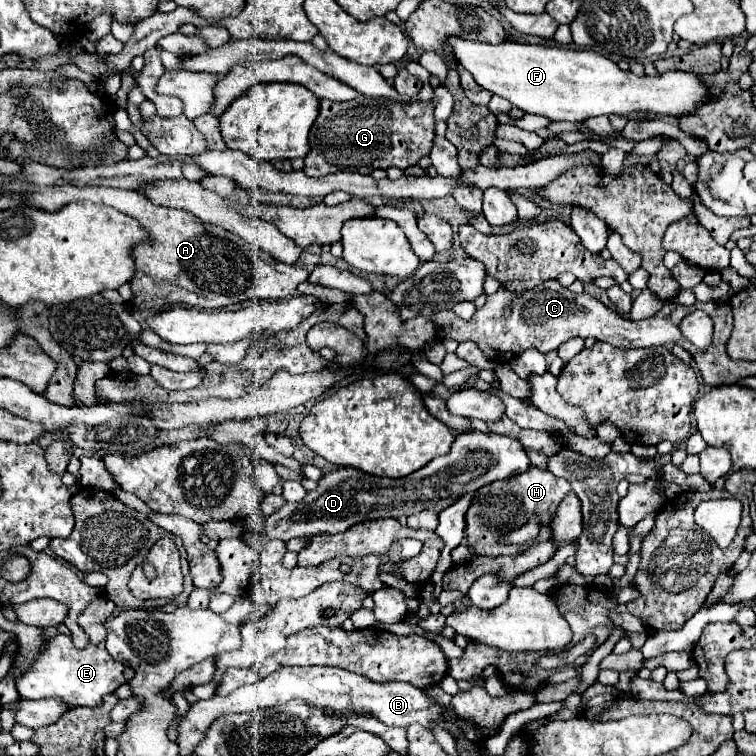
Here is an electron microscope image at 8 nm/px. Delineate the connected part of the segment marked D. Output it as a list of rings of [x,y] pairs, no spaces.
[[[479,430],[459,432],[447,456],[431,460],[427,466],[405,478],[369,476],[357,468],[339,468],[335,472],[327,472],[319,480],[319,486],[307,492],[301,502],[287,502],[275,514],[267,516],[265,536],[287,542],[297,536],[309,538],[317,534],[339,534],[365,520],[399,518],[421,510],[441,512],[461,496],[475,492],[485,484],[525,472],[529,464],[527,452],[509,436],[485,434]]]

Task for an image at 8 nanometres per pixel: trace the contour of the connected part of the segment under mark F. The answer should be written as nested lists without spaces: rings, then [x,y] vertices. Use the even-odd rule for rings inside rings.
[[[457,36],[447,40],[457,64],[469,70],[475,82],[509,100],[513,106],[527,114],[547,116],[549,120],[581,122],[593,116],[629,114],[629,112],[655,112],[671,114],[675,118],[695,112],[709,102],[705,84],[697,74],[689,72],[665,72],[657,78],[637,78],[633,72],[623,72],[609,58],[593,50],[571,50],[557,46],[535,46],[519,42],[503,42],[497,46],[485,42],[471,42]]]

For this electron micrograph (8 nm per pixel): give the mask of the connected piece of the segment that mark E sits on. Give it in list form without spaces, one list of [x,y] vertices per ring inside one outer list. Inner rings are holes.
[[[57,634],[53,640],[47,642],[45,650],[41,652],[41,656],[37,660],[37,668],[17,680],[17,692],[23,700],[39,700],[39,698],[47,698],[47,696],[57,696],[71,708],[73,706],[93,708],[103,702],[105,694],[111,694],[121,684],[129,682],[133,678],[133,674],[135,674],[133,668],[113,660],[103,644],[77,650],[69,636]]]

